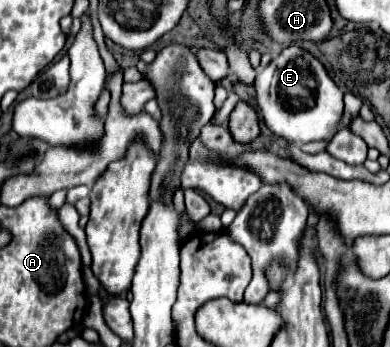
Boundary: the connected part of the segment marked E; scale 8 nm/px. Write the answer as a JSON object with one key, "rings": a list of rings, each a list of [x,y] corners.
{"rings":[[[297,46],[285,48],[277,58],[263,68],[253,84],[255,108],[273,136],[285,138],[291,144],[325,140],[329,142],[341,128],[343,92],[329,78],[327,70],[309,52]]]}

